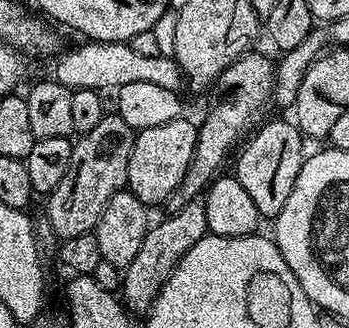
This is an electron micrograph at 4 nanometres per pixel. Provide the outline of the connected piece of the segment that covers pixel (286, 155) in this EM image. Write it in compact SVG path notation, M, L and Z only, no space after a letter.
M291 121L267 122L243 143L242 149L235 155L234 176L240 181L242 188L246 188L246 193L250 200L254 200L254 208L258 208L260 215L272 220L282 212L282 207L294 188L294 180L298 180L298 172L306 157L306 139Z

